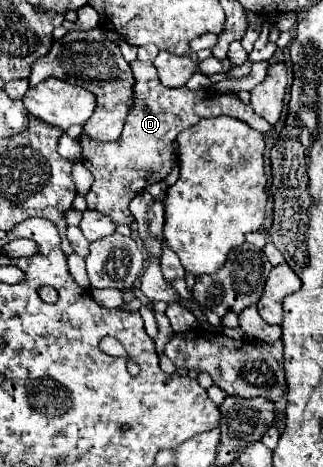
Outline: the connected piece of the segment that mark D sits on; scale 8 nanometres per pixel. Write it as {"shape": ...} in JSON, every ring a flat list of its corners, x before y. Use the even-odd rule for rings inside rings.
{"shape":[[131,62,131,70,135,76,135,104,125,120,125,128,119,142,93,142,87,136,81,136,81,160,95,176,95,182,89,190,87,206,101,214,107,214,115,224,131,224,135,218,129,212,129,202,147,186,161,182,171,168,175,166,175,148,173,142,179,132,195,126,201,118,213,116,233,116,247,122,257,132,267,132,271,126,259,118,253,108,239,100,237,94,221,94,217,90,207,88,191,92,183,88,165,88,157,78,157,70,151,62],[207,100,207,112,205,112]]}

